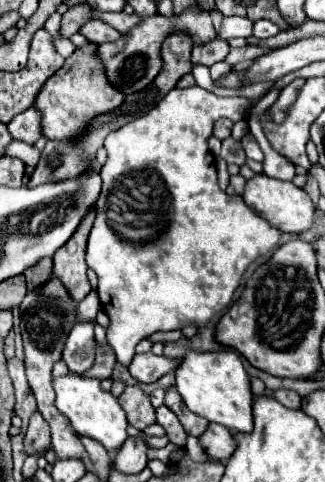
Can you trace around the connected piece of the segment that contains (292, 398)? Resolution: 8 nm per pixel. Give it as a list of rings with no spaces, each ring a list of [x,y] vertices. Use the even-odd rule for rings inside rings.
[[[284,388],[282,390],[274,390],[270,396],[280,400],[288,408],[300,408],[300,402],[302,402],[302,398],[294,390],[284,390]]]

